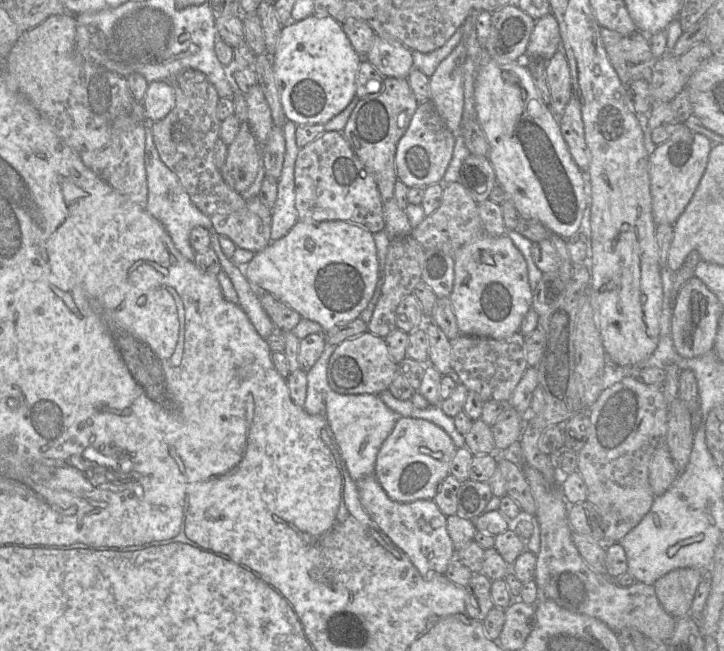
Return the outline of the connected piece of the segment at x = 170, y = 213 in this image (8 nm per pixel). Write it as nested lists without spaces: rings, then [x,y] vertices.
[[[151,123],[147,124],[145,132],[145,168],[148,186],[148,198],[145,208],[154,218],[161,222],[180,253],[194,262],[195,251],[189,242],[190,232],[196,226],[202,226],[207,230],[212,229],[210,217],[203,214],[192,203],[179,178],[160,159],[154,142]]]

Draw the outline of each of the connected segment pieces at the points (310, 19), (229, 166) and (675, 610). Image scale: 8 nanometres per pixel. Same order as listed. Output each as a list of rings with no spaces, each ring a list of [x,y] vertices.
[[[312,14],[302,20],[285,24],[273,54],[273,68],[286,119],[297,126],[324,125],[342,112],[356,95],[356,78],[363,59],[351,45],[342,24],[330,16],[317,17]]]
[[[248,121],[241,122],[239,132],[227,148],[226,161],[220,172],[224,181],[233,190],[242,193],[255,181],[260,166],[260,146],[251,131]]]
[[[693,567],[678,568],[653,584],[661,606],[675,619],[691,613],[692,601],[703,571]]]

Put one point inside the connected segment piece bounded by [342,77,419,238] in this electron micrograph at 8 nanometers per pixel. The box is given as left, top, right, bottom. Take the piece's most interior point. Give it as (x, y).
(378, 121)

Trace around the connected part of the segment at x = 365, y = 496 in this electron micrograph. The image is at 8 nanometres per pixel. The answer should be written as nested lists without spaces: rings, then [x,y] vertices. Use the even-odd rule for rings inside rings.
[[[374,475],[355,482],[366,513],[407,555],[418,572],[424,577],[444,574],[449,562],[455,557],[455,549],[447,531],[447,516],[440,511],[434,500],[394,501],[388,497]]]

